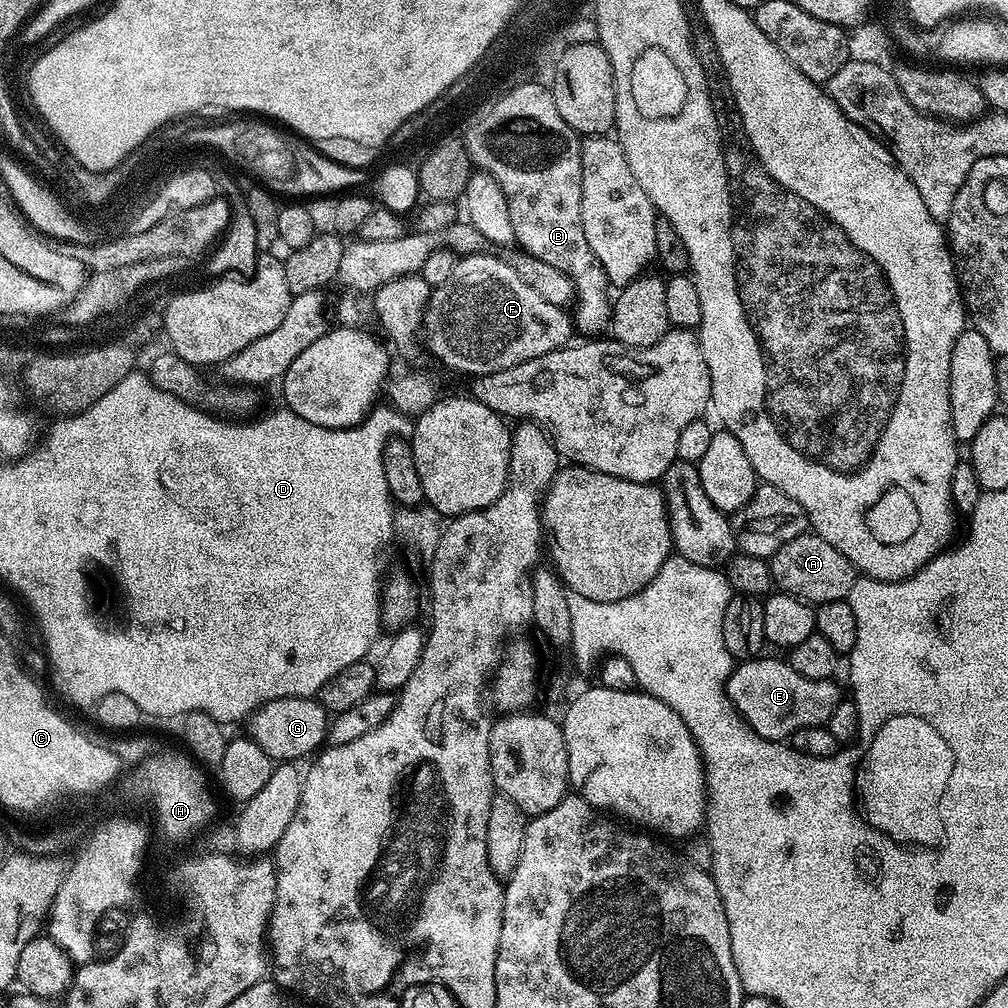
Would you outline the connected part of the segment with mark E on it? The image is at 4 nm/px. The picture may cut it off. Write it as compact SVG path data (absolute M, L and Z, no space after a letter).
M764 659L737 663L728 676L726 695L737 715L759 736L777 742L787 741L806 726L827 725L830 714L842 699L837 681L802 678L787 659Z

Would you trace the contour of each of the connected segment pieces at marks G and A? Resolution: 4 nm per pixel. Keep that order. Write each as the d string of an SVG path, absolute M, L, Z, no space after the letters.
M307 696L278 698L274 702L268 702L252 713L251 724L251 739L262 746L262 750L266 750L266 754L274 762L300 762L303 756L311 757L330 736L330 713L320 705L319 699Z
M805 534L786 542L770 557L772 583L781 592L796 596L813 606L847 600L854 582L858 579L855 564L850 563L830 542L815 534Z

